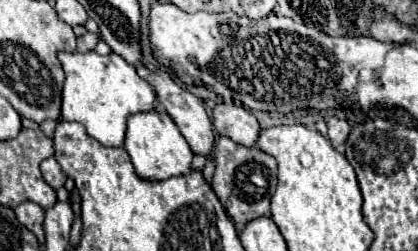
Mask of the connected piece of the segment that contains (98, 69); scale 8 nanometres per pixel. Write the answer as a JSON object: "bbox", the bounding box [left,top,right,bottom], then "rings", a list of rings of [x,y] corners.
{"bbox":[59,51,157,147],"rings":[[[95,51],[59,53],[59,61],[65,71],[61,119],[83,123],[87,133],[107,147],[123,147],[129,115],[157,109],[155,89],[143,77],[139,77],[135,67],[123,61],[123,57],[117,53],[107,57]]]}

